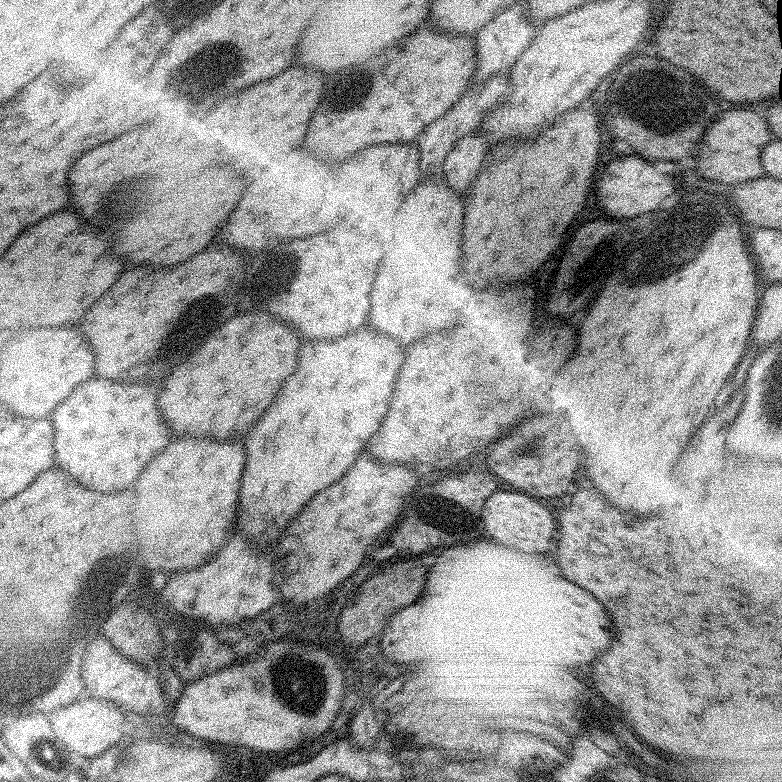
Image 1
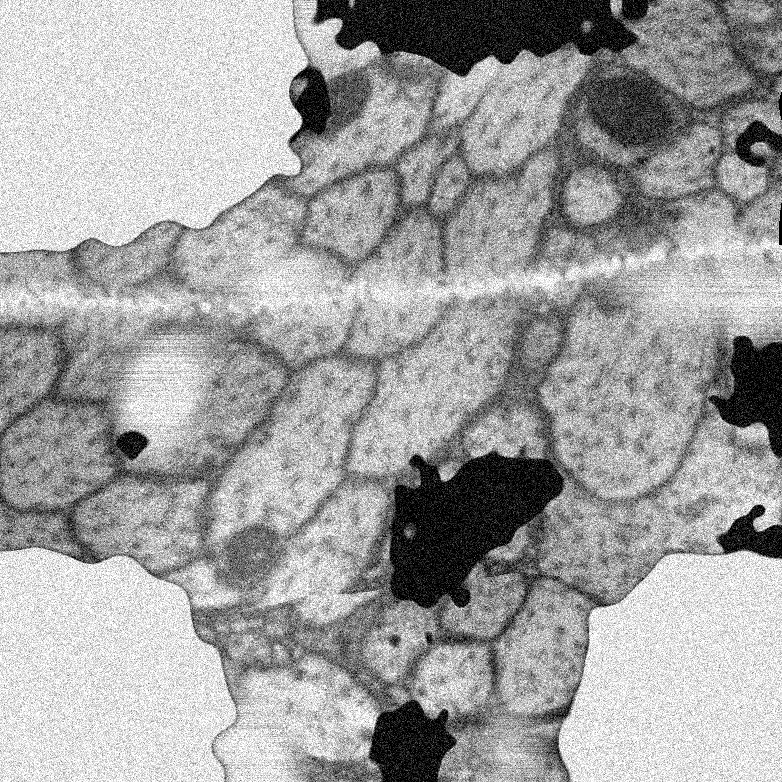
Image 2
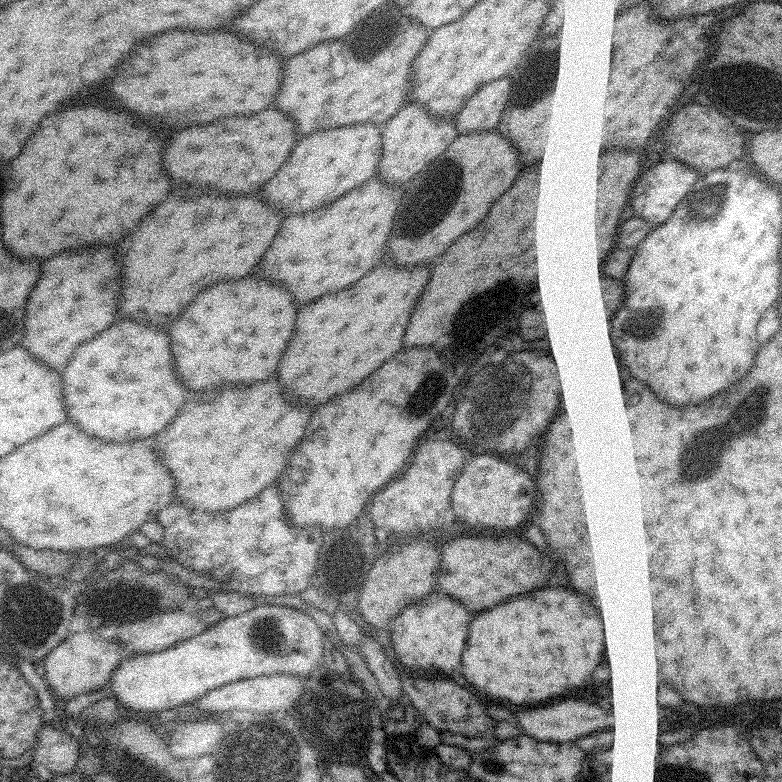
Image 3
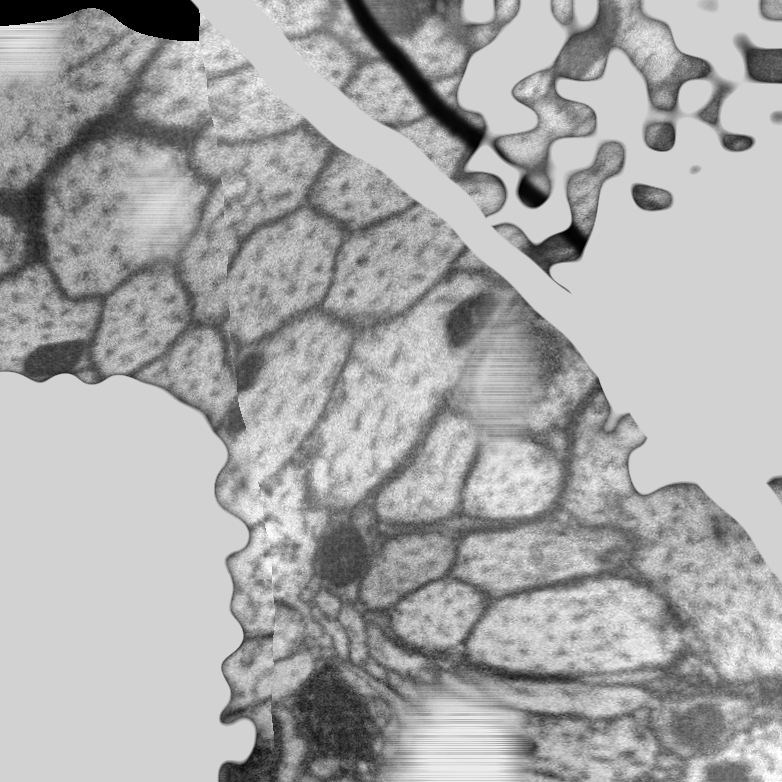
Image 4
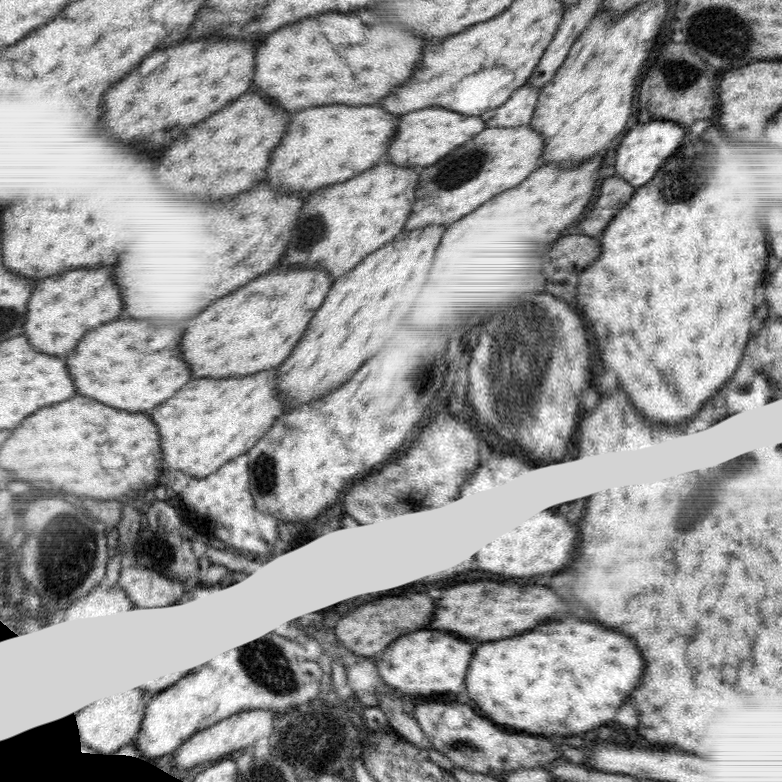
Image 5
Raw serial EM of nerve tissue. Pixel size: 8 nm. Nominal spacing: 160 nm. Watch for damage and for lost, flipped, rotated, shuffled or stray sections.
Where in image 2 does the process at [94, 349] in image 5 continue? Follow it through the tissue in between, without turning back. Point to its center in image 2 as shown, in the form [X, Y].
[47, 461]

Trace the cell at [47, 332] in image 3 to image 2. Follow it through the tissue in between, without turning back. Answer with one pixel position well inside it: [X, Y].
[12, 373]

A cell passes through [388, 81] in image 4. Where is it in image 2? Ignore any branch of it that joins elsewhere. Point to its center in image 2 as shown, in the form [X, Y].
[252, 225]

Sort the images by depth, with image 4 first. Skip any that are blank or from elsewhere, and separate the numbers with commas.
4, 3, 5, 1, 2

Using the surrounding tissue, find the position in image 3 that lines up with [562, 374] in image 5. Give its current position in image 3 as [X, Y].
[529, 410]

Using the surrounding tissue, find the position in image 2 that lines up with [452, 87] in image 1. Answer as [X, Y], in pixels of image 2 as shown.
[450, 89]

